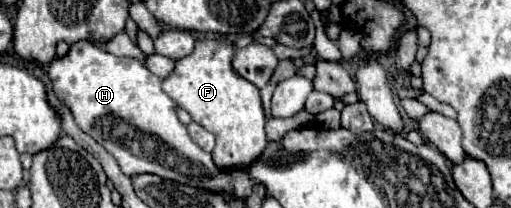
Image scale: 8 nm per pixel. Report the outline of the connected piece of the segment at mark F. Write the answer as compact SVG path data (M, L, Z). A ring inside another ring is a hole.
M198 39L196 49L176 61L176 69L162 81L162 89L182 107L192 119L216 135L212 159L218 169L232 173L234 169L248 169L260 153L268 147L266 117L260 107L260 91L250 81L242 79L232 69L234 49L220 39Z

